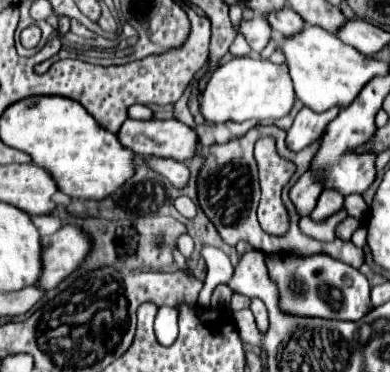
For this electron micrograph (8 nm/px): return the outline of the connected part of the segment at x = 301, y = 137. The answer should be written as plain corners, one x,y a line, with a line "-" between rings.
301,108
299,114
295,116
293,126
287,130
287,138
285,138
287,148
291,152
299,152
309,144
313,144
337,114
339,114
339,108
331,108
329,112
323,112
323,114
317,114
309,108

